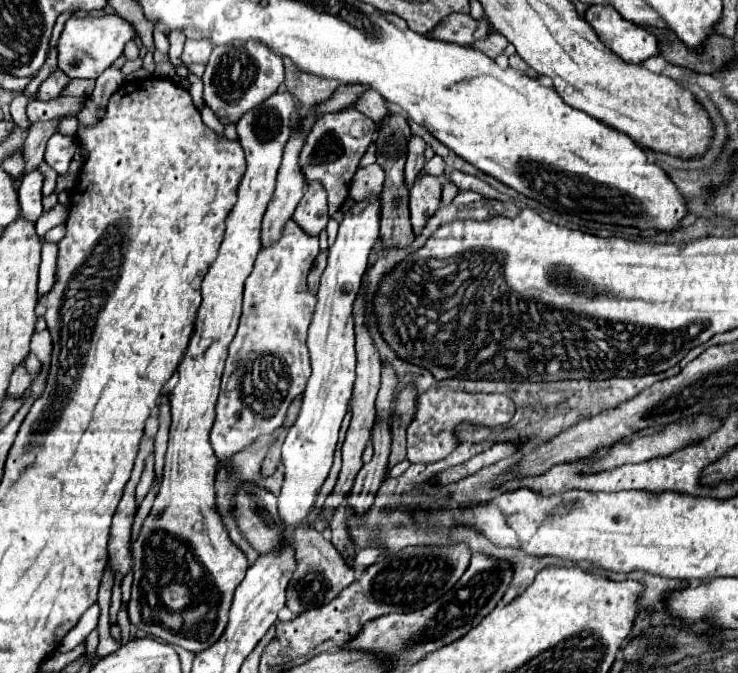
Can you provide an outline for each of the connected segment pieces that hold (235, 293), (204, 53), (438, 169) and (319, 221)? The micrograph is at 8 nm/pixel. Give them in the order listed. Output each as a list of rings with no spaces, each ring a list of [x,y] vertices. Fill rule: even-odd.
[[[281,89],[237,123],[247,169],[237,187],[237,203],[227,217],[227,231],[219,255],[201,283],[203,301],[195,319],[195,331],[187,355],[177,369],[179,381],[169,399],[173,423],[163,481],[153,509],[133,543],[135,581],[127,605],[129,621],[137,629],[195,655],[219,641],[227,627],[233,593],[249,569],[245,553],[229,539],[215,501],[219,461],[209,443],[209,427],[213,425],[213,405],[217,403],[227,349],[241,317],[243,283],[261,249],[261,219],[273,197],[283,147],[291,135],[295,105],[295,97]],[[197,523],[201,523],[199,531],[195,531]]]
[[[187,39],[183,49],[183,61],[185,63],[207,63],[211,55],[213,45],[209,39]]]
[[[435,155],[431,160],[425,163],[422,172],[440,177],[444,174],[445,165],[443,159]]]
[[[313,183],[313,187],[305,189],[305,195],[301,199],[301,203],[297,205],[293,217],[291,217],[307,235],[319,235],[327,221],[327,199],[325,199],[325,189],[317,187],[317,183]]]

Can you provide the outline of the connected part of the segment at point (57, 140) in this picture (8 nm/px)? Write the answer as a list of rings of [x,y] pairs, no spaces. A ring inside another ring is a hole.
[[[57,133],[47,143],[45,163],[49,167],[53,167],[58,175],[64,175],[69,169],[69,163],[73,159],[77,147],[79,147],[79,141],[75,137],[67,137],[67,135]]]

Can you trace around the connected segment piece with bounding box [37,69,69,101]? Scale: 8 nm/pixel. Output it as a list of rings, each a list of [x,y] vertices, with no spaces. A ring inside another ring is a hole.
[[[57,69],[55,73],[51,73],[39,87],[37,91],[37,99],[39,101],[49,101],[49,99],[55,99],[61,95],[63,87],[69,83],[69,79],[65,79],[65,75],[61,75],[61,71]]]

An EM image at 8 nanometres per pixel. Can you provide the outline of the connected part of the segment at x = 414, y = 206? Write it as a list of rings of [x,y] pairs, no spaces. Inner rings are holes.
[[[421,175],[419,181],[415,181],[415,185],[411,187],[411,199],[409,199],[411,225],[415,235],[419,235],[427,219],[435,215],[439,203],[441,203],[441,181],[431,175]]]

